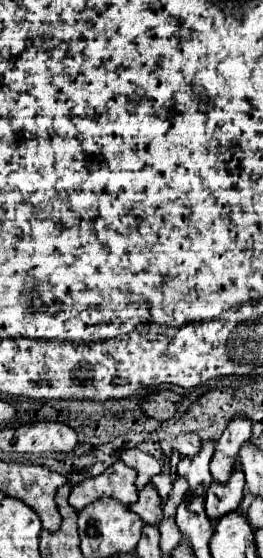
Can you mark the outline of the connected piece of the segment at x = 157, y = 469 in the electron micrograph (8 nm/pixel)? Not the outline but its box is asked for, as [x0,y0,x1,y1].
[120,448,162,490]

